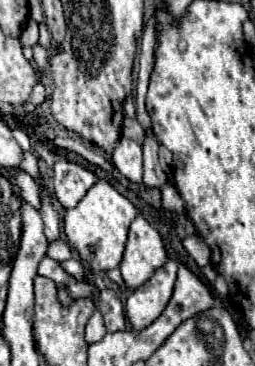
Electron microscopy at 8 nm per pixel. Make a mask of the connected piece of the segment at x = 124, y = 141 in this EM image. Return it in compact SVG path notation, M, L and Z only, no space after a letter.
M122 137L118 147L112 151L112 163L124 177L142 183L142 147L136 141Z

